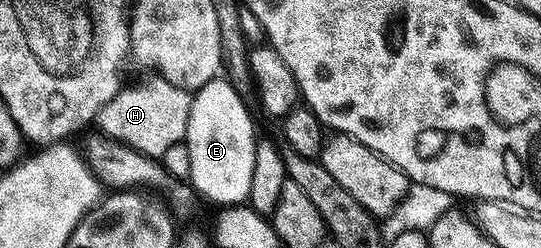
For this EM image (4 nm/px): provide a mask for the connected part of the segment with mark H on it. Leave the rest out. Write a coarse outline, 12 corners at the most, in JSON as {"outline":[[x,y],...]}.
{"outline":[[159,75],[95,118],[104,137],[161,160],[186,141],[194,95]]}

